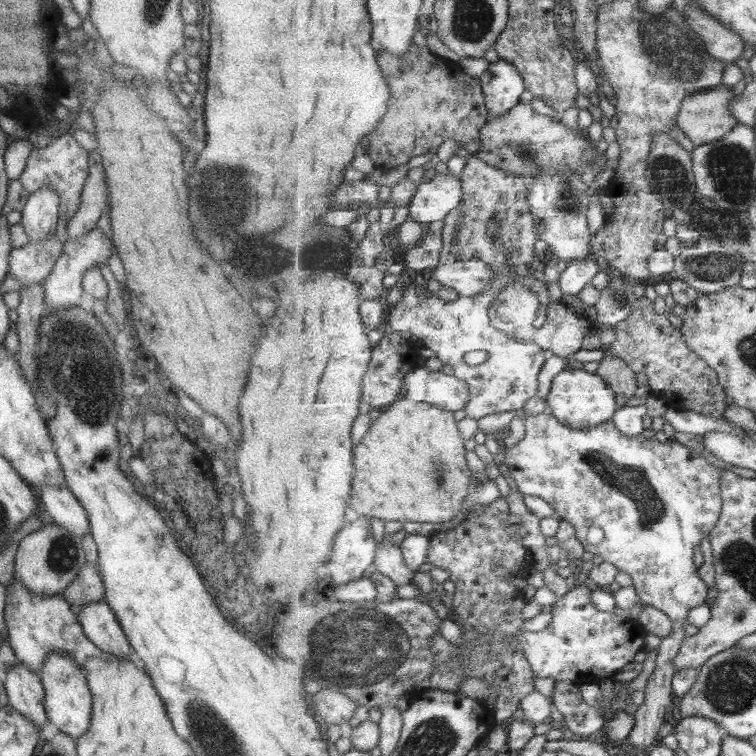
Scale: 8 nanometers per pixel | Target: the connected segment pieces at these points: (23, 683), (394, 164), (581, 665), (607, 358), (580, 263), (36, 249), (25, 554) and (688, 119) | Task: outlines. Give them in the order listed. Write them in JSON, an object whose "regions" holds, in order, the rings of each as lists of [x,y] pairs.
{"regions":[[[[19,663],[13,664],[6,671],[6,675],[3,688],[5,688],[8,705],[27,717],[40,731],[46,720],[46,714],[43,706],[45,691],[39,673]]],[[[414,43],[402,55],[388,50],[379,50],[378,55],[392,88],[392,100],[384,120],[361,142],[367,160],[389,171],[407,164],[415,156],[431,154],[435,158],[441,144],[451,139],[469,154],[481,150],[481,128],[491,118],[479,78],[469,77],[458,64],[442,60],[428,47]]],[[[586,586],[569,590],[551,606],[553,620],[548,628],[541,632],[521,630],[515,636],[516,648],[539,678],[551,678],[555,684],[602,685],[625,664],[633,662],[637,652],[645,651],[648,632],[643,626],[629,618],[623,620],[613,611],[599,610],[591,602],[592,592]]],[[[605,349],[605,355],[599,362],[596,373],[601,375],[616,392],[621,407],[629,398],[635,396],[637,373],[631,370],[622,358],[612,355]]],[[[593,256],[570,262],[560,275],[562,293],[578,297],[589,284],[592,284],[593,278],[600,270],[601,266]]],[[[56,233],[40,241],[28,241],[19,248],[12,248],[8,256],[8,273],[21,287],[41,283],[61,254],[62,243]]],[[[44,519],[37,530],[19,541],[14,556],[14,577],[32,593],[59,594],[60,590],[75,578],[85,561],[80,539],[66,528]]],[[[722,83],[713,86],[712,89],[699,91],[697,94],[693,93],[682,102],[676,118],[678,127],[696,147],[701,144],[709,144],[709,142],[717,142],[717,140],[725,138],[727,134],[731,134],[733,128],[738,125],[737,119],[730,110],[732,102],[736,99],[737,95],[733,94],[732,87]]]]}

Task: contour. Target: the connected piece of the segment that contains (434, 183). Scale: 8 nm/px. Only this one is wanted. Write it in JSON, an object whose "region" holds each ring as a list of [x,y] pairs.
{"region":[[[448,172],[436,174],[429,182],[423,181],[412,196],[405,215],[413,221],[428,224],[447,218],[463,201],[462,178],[455,178]]]}

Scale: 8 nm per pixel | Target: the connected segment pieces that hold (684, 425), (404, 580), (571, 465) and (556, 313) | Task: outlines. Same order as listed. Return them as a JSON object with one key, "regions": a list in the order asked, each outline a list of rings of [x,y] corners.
{"regions":[[[[668,408],[663,418],[669,421],[678,433],[704,436],[711,432],[729,432],[729,434],[738,434],[741,438],[749,438],[744,433],[745,430],[739,430],[725,416],[721,419],[716,419],[687,408],[682,410]]],[[[379,543],[376,552],[376,570],[391,578],[397,586],[412,584],[411,580],[416,573],[412,568],[409,568],[405,560],[400,545]]],[[[551,411],[541,413],[533,416],[524,416],[524,424],[526,426],[526,433],[524,438],[521,439],[516,445],[506,450],[505,458],[503,462],[506,463],[510,476],[514,479],[514,482],[518,486],[518,490],[522,492],[524,496],[539,496],[543,500],[546,500],[555,510],[556,514],[563,521],[569,521],[573,523],[576,528],[577,538],[584,543],[585,550],[592,554],[602,557],[603,562],[608,562],[616,566],[620,572],[626,572],[633,578],[634,587],[637,594],[640,596],[640,600],[643,604],[651,605],[663,613],[669,616],[669,619],[675,625],[673,628],[673,634],[671,636],[662,639],[662,643],[658,648],[658,655],[656,656],[656,667],[648,678],[646,684],[646,697],[644,703],[637,708],[635,712],[636,725],[633,727],[631,734],[626,738],[630,744],[633,744],[639,750],[643,751],[645,748],[650,748],[651,744],[659,738],[659,730],[661,726],[665,724],[665,714],[669,710],[669,706],[672,706],[674,700],[673,694],[673,680],[675,673],[675,659],[681,651],[683,641],[685,641],[685,626],[688,624],[689,613],[697,606],[705,604],[707,596],[709,596],[709,587],[707,583],[700,577],[700,572],[695,568],[695,546],[699,548],[699,544],[709,537],[716,528],[717,523],[721,520],[721,515],[724,512],[724,496],[722,495],[722,476],[727,468],[714,466],[714,464],[705,458],[705,455],[701,451],[695,452],[688,446],[685,446],[682,442],[677,440],[668,440],[666,443],[659,442],[655,438],[647,438],[644,435],[640,436],[627,436],[623,434],[616,426],[616,422],[611,420],[600,424],[596,428],[589,430],[573,430],[571,427],[564,426],[564,423],[560,421]]],[[[561,301],[550,302],[548,306],[548,319],[547,322],[537,329],[537,334],[533,336],[533,342],[537,343],[541,348],[549,350],[553,354],[566,357],[570,360],[572,354],[579,352],[584,347],[585,336],[594,332],[592,321],[585,315],[578,313],[570,305],[561,303]]]]}

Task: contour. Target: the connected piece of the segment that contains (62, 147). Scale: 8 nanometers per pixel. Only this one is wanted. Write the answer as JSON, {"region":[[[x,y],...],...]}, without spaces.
{"region":[[[63,132],[58,138],[50,138],[45,148],[31,147],[26,157],[24,170],[19,176],[19,181],[25,187],[28,194],[47,185],[57,193],[59,198],[58,215],[67,215],[67,218],[75,214],[81,202],[81,187],[88,176],[88,152],[85,151],[69,132]]]}

